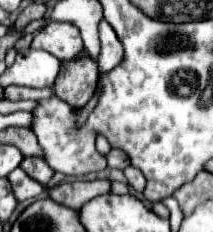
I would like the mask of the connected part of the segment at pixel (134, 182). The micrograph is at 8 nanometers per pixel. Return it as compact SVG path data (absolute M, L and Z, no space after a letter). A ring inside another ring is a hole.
M127 166L123 172L125 172L129 184L131 184L135 190L143 192L143 188L145 188L145 176L141 174L141 170L137 170L137 168L133 168L133 166Z

